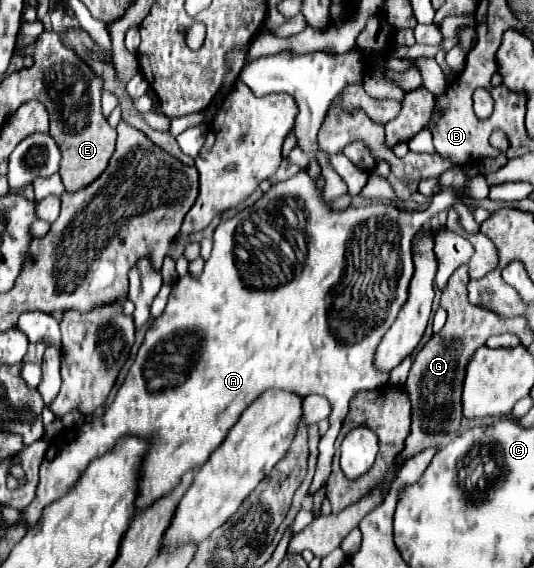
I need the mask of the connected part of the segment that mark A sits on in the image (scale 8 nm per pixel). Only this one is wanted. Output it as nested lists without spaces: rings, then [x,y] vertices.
[[[299,171],[297,175],[305,175],[305,181],[293,181],[291,197],[303,201],[303,213],[307,219],[305,233],[311,237],[307,239],[305,247],[311,251],[307,251],[307,255],[297,255],[299,259],[295,263],[295,271],[291,265],[287,265],[289,269],[285,275],[275,251],[237,251],[239,247],[235,235],[247,213],[237,213],[233,219],[221,221],[213,233],[213,248],[205,262],[203,275],[193,277],[187,273],[173,285],[163,315],[157,317],[147,329],[145,341],[139,347],[139,353],[113,403],[99,419],[83,423],[75,429],[63,429],[55,435],[55,439],[51,439],[45,461],[41,463],[41,481],[35,503],[23,511],[29,525],[39,519],[45,505],[59,499],[75,485],[75,479],[79,479],[83,467],[87,467],[87,461],[105,455],[117,443],[117,439],[125,435],[145,437],[151,441],[149,453],[141,467],[141,489],[135,503],[137,509],[149,507],[155,499],[159,499],[159,495],[171,491],[187,471],[201,467],[223,443],[227,431],[239,421],[241,413],[265,389],[273,387],[289,389],[303,397],[309,391],[331,401],[331,427],[319,443],[319,461],[309,495],[315,495],[327,483],[335,453],[333,445],[349,411],[349,401],[357,391],[379,389],[389,381],[389,373],[375,367],[373,355],[407,299],[407,287],[413,275],[411,239],[425,223],[431,221],[435,213],[431,207],[425,211],[401,211],[389,203],[333,211],[323,199],[323,193],[315,181],[305,171]]]

